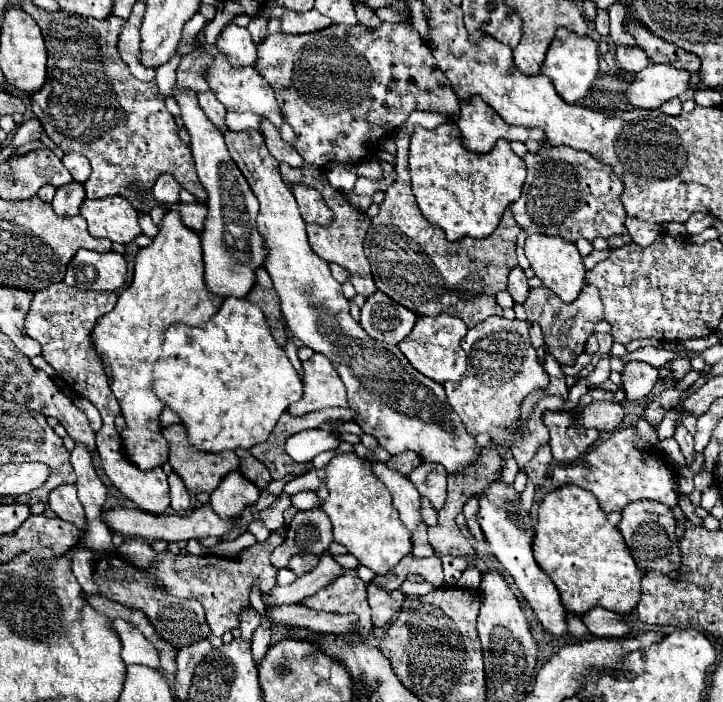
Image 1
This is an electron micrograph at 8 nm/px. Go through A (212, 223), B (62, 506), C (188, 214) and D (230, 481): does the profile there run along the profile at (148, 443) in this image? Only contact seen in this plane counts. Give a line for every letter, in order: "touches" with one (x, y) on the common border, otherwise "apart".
A: touches (203, 271)
B: apart
C: touches (182, 220)
D: apart

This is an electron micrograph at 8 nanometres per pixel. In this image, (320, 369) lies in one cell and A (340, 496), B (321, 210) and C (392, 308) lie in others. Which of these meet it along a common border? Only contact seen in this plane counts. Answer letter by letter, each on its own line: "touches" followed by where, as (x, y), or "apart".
A: apart
B: apart
C: apart

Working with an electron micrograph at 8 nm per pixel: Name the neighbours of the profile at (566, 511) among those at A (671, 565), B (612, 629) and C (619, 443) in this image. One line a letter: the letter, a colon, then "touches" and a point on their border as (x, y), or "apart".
A: touches (625, 542)
B: touches (604, 609)
C: touches (588, 491)

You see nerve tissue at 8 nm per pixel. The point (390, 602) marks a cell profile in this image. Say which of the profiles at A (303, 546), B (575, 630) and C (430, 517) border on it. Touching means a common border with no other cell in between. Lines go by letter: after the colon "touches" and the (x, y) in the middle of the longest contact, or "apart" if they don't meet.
A: apart
B: apart
C: apart

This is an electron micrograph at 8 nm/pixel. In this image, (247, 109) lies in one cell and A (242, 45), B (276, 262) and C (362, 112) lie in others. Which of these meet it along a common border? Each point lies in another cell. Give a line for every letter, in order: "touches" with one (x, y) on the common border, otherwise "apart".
A: touches (230, 61)
B: touches (242, 131)
C: touches (272, 89)

